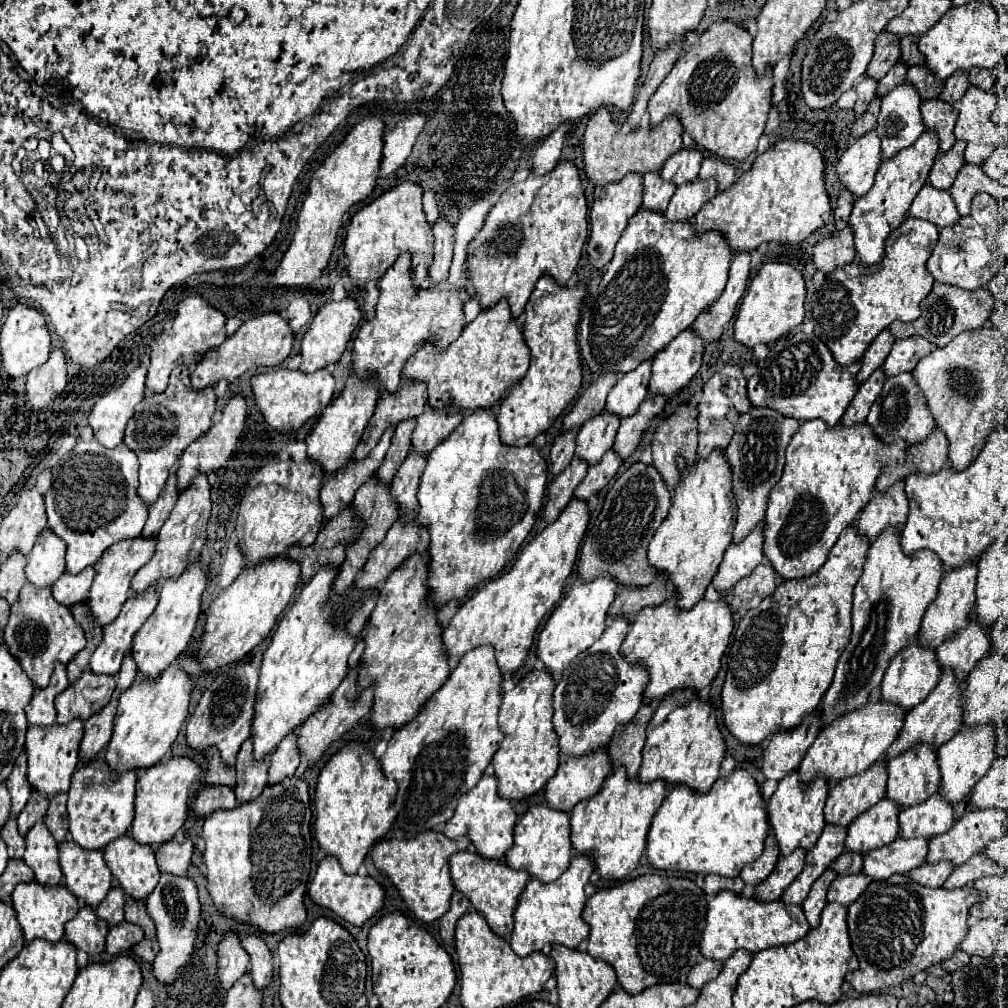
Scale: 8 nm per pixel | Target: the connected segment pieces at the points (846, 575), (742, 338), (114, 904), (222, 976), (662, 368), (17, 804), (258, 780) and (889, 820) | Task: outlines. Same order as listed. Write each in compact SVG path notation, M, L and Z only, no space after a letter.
M848 526L828 554L826 564L816 574L802 580L782 582L770 598L764 598L758 608L744 614L728 652L728 672L722 688L722 720L738 742L756 746L776 732L796 728L808 714L818 710L818 704L834 678L840 652L850 640L852 594L862 574L868 548L870 542L858 538L854 526Z
M768 262L764 264L756 278L750 282L746 296L742 298L736 322L734 322L734 340L754 348L756 344L772 344L794 326L804 320L804 278L788 262Z
M118 886L110 888L108 896L102 900L102 904L96 908L96 916L104 922L108 922L108 926L116 926L124 920L124 902L126 896L118 890Z
M228 934L218 946L218 980L224 990L230 990L236 980L248 972L250 956L242 950L240 938Z
M684 330L658 354L652 362L652 376L648 392L672 400L682 388L688 386L692 376L700 370L704 342L698 342L690 330Z
M24 752L18 756L18 762L14 764L10 778L6 780L6 786L12 796L10 818L18 818L18 814L22 812L22 808L30 798L30 786L26 786L26 754Z
M246 740L238 752L236 760L236 774L238 774L238 784L236 784L236 800L242 802L252 802L262 794L266 788L266 762L254 762L252 758L252 742Z
M882 798L870 810L860 814L846 834L846 850L868 854L870 850L888 846L898 838L898 806Z

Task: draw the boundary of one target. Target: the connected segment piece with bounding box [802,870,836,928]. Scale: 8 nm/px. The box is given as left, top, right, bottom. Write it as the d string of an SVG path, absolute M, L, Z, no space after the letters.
M826 870L810 888L810 894L806 896L806 900L802 902L802 910L806 914L806 920L810 924L810 928L816 928L818 926L818 918L820 918L820 912L824 910L826 906L826 890L830 886L830 882L836 878L836 872L832 870Z

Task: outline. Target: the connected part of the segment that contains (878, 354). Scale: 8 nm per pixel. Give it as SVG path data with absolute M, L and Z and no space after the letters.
M882 330L882 334L878 334L878 336L874 338L874 342L870 344L870 348L866 350L866 354L864 354L864 358L862 358L862 368L860 368L860 372L856 374L856 384L858 384L858 386L860 386L874 370L878 370L878 368L884 364L886 356L888 356L888 352L890 352L890 348L892 348L892 344L894 344L894 336L892 336L888 330Z

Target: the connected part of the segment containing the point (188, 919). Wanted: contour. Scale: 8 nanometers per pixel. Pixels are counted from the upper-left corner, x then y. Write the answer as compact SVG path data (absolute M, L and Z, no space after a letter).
M162 874L154 892L146 900L146 908L156 924L156 938L160 944L160 952L152 964L152 970L162 986L170 986L178 980L180 970L190 962L190 956L194 952L194 940L200 922L200 902L196 884L188 876L172 878L172 874Z

